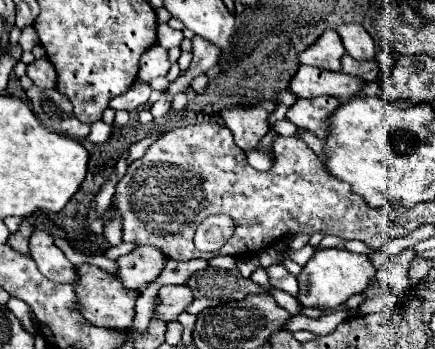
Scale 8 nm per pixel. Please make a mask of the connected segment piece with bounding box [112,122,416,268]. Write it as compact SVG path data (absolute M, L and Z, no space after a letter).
M202 122L184 128L176 128L164 136L160 136L146 154L128 166L126 176L118 182L114 202L118 212L124 218L124 242L134 242L138 246L150 244L160 248L172 260L192 260L192 258L210 258L210 254L198 252L194 248L194 232L204 216L210 214L228 214L234 218L236 230L232 238L224 244L220 254L228 256L244 256L244 254L258 254L262 267L267 268L272 264L280 263L284 257L270 248L274 240L286 234L334 234L342 240L360 240L368 244L372 250L384 250L384 244L392 238L406 236L416 228L416 212L408 212L408 208L394 208L382 206L371 208L364 204L364 200L354 194L348 184L338 182L332 178L324 162L314 154L314 150L302 142L300 138L276 138L276 162L268 172L256 172L246 162L246 152L234 144L232 132L216 122Z

